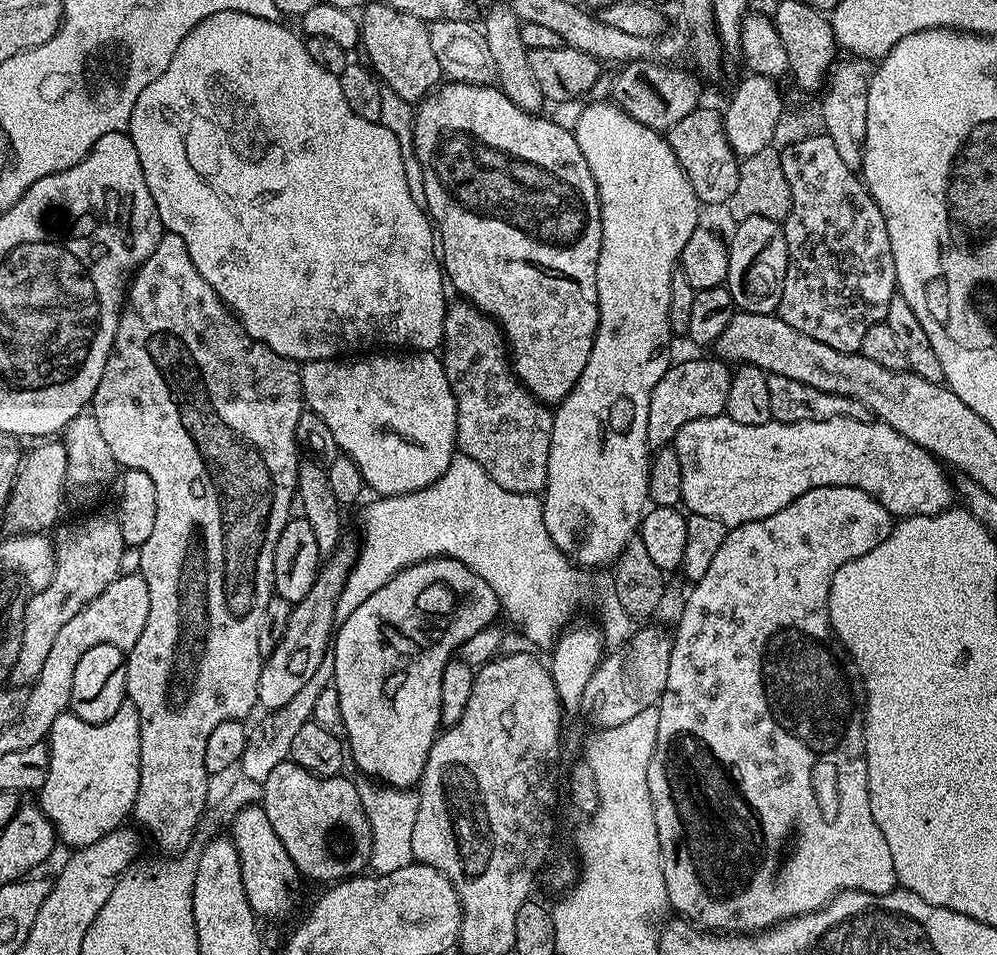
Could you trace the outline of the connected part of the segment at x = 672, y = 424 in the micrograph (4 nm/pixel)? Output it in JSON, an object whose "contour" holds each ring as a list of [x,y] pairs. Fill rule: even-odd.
{"contour":[[[719,358],[711,359],[673,363],[668,373],[658,382],[658,386],[654,386],[654,394],[650,394],[648,415],[649,449],[669,447],[675,441],[678,430],[686,426],[686,422],[725,415],[724,407],[726,398],[730,394],[733,369]]]}

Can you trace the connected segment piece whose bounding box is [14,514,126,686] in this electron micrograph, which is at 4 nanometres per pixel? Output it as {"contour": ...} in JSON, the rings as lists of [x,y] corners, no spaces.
{"contour":[[[115,515],[88,516],[85,520],[76,520],[73,524],[61,523],[55,529],[56,569],[54,578],[50,578],[50,586],[41,592],[32,592],[24,605],[24,621],[20,631],[20,641],[14,652],[14,676],[31,685],[40,676],[42,662],[46,662],[54,637],[62,631],[62,626],[82,610],[110,582],[120,575],[122,550],[126,546],[122,542],[122,530],[118,526]]]}

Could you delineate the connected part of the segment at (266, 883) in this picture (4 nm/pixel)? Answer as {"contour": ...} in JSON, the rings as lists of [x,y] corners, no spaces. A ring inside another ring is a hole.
{"contour":[[[250,804],[241,808],[230,821],[230,838],[238,850],[238,862],[242,870],[242,886],[246,886],[246,898],[257,917],[276,920],[292,908],[292,887],[298,881],[296,864],[286,854],[282,838],[274,834],[266,810],[259,804]]]}

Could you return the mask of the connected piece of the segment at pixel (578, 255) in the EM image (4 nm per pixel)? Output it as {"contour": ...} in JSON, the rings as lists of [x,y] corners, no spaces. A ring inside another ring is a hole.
{"contour":[[[444,82],[437,87],[436,91],[430,96],[424,97],[419,101],[418,107],[414,112],[414,119],[412,122],[412,151],[415,152],[420,169],[422,170],[422,180],[426,186],[426,198],[424,204],[426,211],[434,225],[435,231],[438,233],[438,252],[442,257],[442,267],[449,285],[452,284],[461,292],[463,299],[467,303],[473,304],[479,312],[484,312],[487,316],[491,316],[497,324],[500,325],[500,330],[504,334],[505,341],[510,353],[510,363],[513,372],[516,374],[516,379],[536,397],[542,404],[555,406],[561,400],[567,398],[570,390],[574,390],[574,386],[578,382],[578,378],[582,378],[582,370],[586,370],[586,358],[590,358],[590,350],[594,346],[594,338],[598,330],[598,322],[600,321],[600,311],[598,310],[598,278],[596,277],[596,267],[598,266],[598,254],[602,246],[602,218],[600,217],[600,195],[596,189],[594,182],[594,174],[590,174],[590,166],[586,162],[586,158],[582,154],[582,150],[578,150],[578,142],[575,135],[571,131],[568,132],[560,124],[555,124],[552,120],[543,120],[543,115],[533,114],[522,110],[514,102],[510,102],[510,98],[506,98],[506,94],[500,91],[499,87],[489,86],[486,84],[458,84],[455,82]]]}

